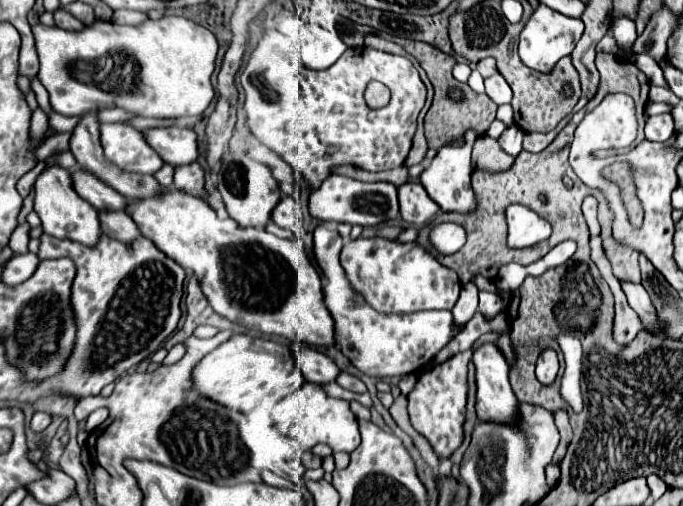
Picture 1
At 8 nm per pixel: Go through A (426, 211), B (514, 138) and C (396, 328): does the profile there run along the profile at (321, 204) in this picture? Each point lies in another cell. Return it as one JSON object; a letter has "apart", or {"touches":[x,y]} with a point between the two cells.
{"A":{"touches":[398,201]},"B":"apart","C":{"touches":[328,222]}}

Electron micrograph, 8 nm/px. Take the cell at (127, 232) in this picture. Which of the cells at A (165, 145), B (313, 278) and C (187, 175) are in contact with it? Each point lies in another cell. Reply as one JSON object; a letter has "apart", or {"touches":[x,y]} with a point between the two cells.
{"A":"apart","B":{"touches":[135,222]},"C":"apart"}

